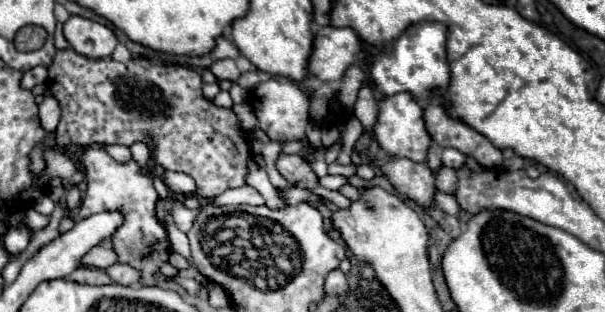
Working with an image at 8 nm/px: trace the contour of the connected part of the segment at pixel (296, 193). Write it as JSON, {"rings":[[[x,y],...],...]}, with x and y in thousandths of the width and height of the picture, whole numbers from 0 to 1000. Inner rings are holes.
{"rings":[[[478,596],[474,609],[468,609],[468,641],[471,654],[494,654],[494,647],[524,647],[524,628],[511,622],[507,609]]]}

